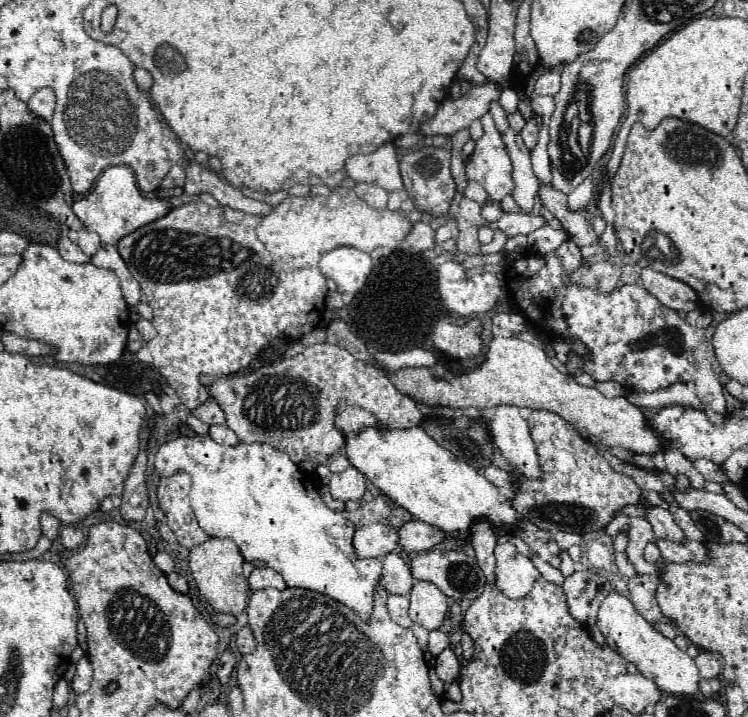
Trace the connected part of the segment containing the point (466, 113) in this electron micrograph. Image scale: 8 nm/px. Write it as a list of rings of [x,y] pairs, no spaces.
[[[489,82],[483,86],[473,86],[467,94],[463,94],[459,100],[443,100],[437,114],[431,120],[421,122],[419,134],[421,136],[451,136],[457,130],[469,128],[473,120],[481,118],[493,100],[497,100],[501,94],[499,86]]]

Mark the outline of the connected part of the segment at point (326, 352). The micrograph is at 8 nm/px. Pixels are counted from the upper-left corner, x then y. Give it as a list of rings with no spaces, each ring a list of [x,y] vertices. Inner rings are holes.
[[[329,342],[309,346],[301,354],[279,360],[269,366],[263,366],[249,376],[243,374],[243,376],[219,378],[211,386],[211,396],[223,408],[223,412],[227,416],[227,426],[237,434],[237,438],[241,442],[245,442],[245,444],[265,442],[279,450],[287,450],[291,444],[293,460],[297,464],[303,460],[311,462],[315,466],[323,464],[331,454],[335,454],[345,444],[343,434],[333,424],[335,406],[339,400],[347,400],[349,404],[359,404],[361,408],[373,412],[375,418],[379,420],[379,424],[387,426],[387,428],[409,428],[413,424],[419,424],[419,420],[421,420],[421,412],[419,412],[417,404],[409,396],[401,394],[391,384],[391,380],[387,378],[387,374],[383,370],[363,364],[361,360],[351,356],[347,350],[343,350],[341,346],[335,346]]]

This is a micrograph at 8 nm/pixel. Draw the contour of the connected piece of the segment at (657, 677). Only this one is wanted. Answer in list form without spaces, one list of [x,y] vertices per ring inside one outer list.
[[[611,592],[601,608],[599,608],[599,616],[597,616],[597,628],[603,632],[607,646],[611,646],[611,650],[615,650],[625,662],[631,662],[637,666],[637,670],[655,680],[657,686],[661,688],[661,692],[669,692],[669,694],[677,694],[677,696],[691,696],[695,694],[697,682],[699,682],[699,670],[693,662],[693,658],[689,658],[685,652],[681,652],[673,640],[665,638],[661,632],[657,632],[653,628],[651,622],[647,622],[631,604],[629,598],[625,598],[619,592]]]

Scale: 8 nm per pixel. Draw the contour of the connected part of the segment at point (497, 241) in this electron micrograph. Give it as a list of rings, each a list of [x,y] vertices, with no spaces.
[[[495,228],[495,238],[493,238],[493,242],[491,242],[491,244],[483,244],[483,246],[481,246],[481,254],[497,254],[497,252],[501,252],[503,246],[505,246],[505,242],[507,242],[507,234],[505,234],[503,230]]]

